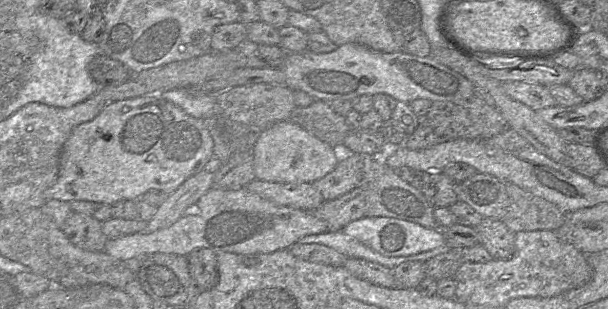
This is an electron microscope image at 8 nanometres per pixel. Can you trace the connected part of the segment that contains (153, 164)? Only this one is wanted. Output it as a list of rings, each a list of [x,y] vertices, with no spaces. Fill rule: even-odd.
[[[160,94],[107,103],[91,121],[77,125],[63,145],[55,183],[44,191],[44,200],[88,201],[113,205],[123,200],[140,200],[151,189],[171,194],[190,176],[208,165],[213,157],[213,139],[208,122],[188,115],[160,98]]]

